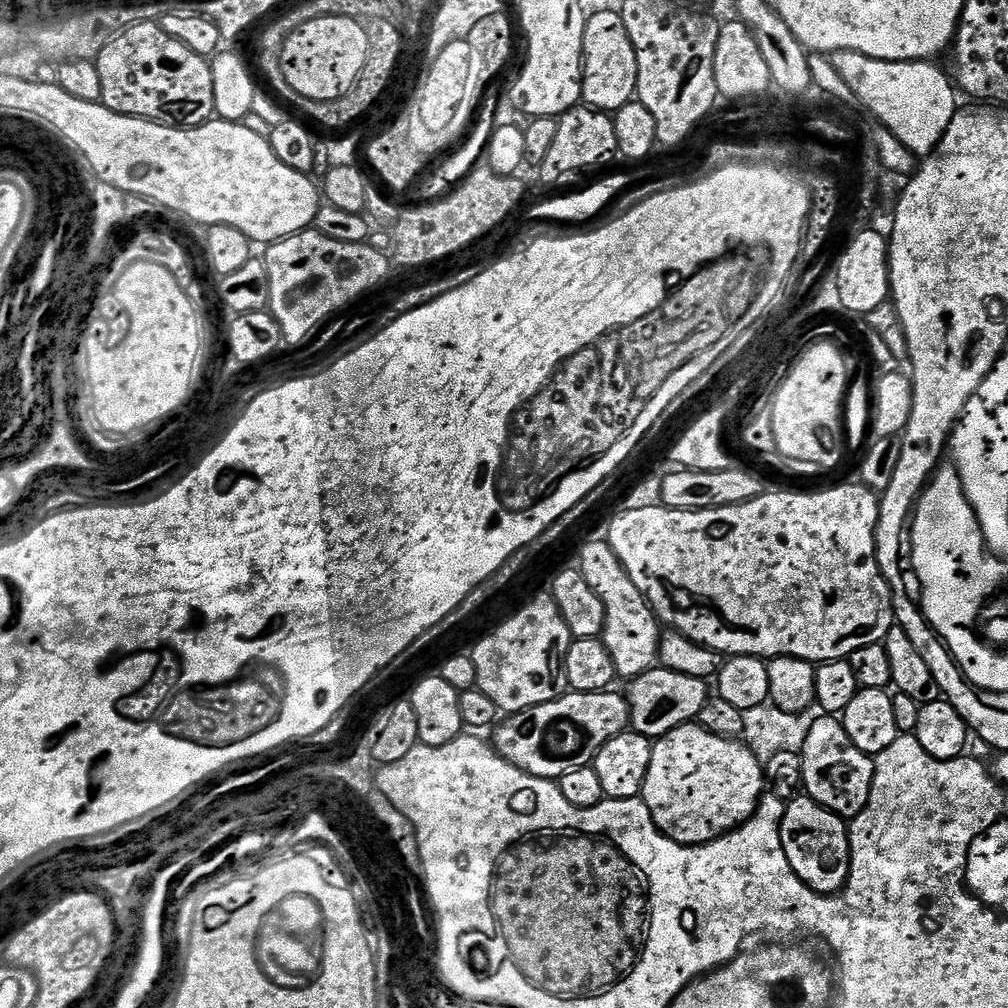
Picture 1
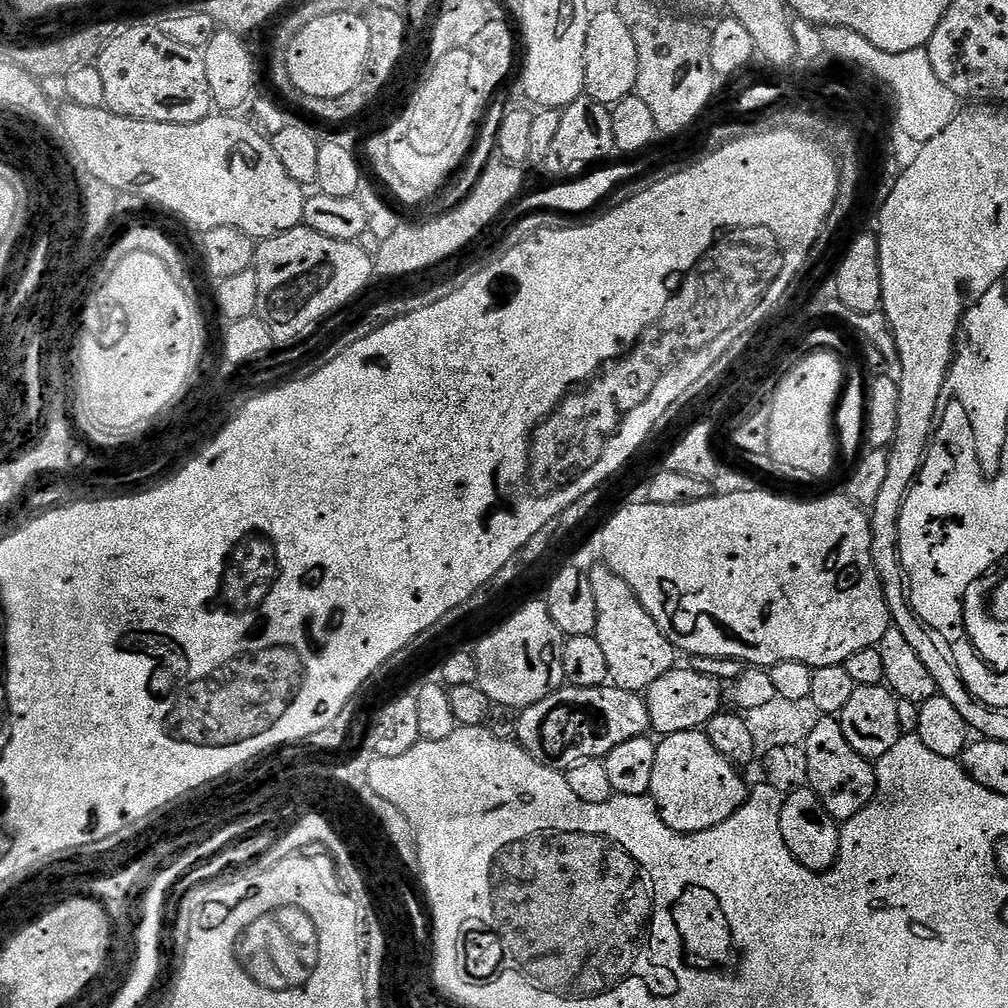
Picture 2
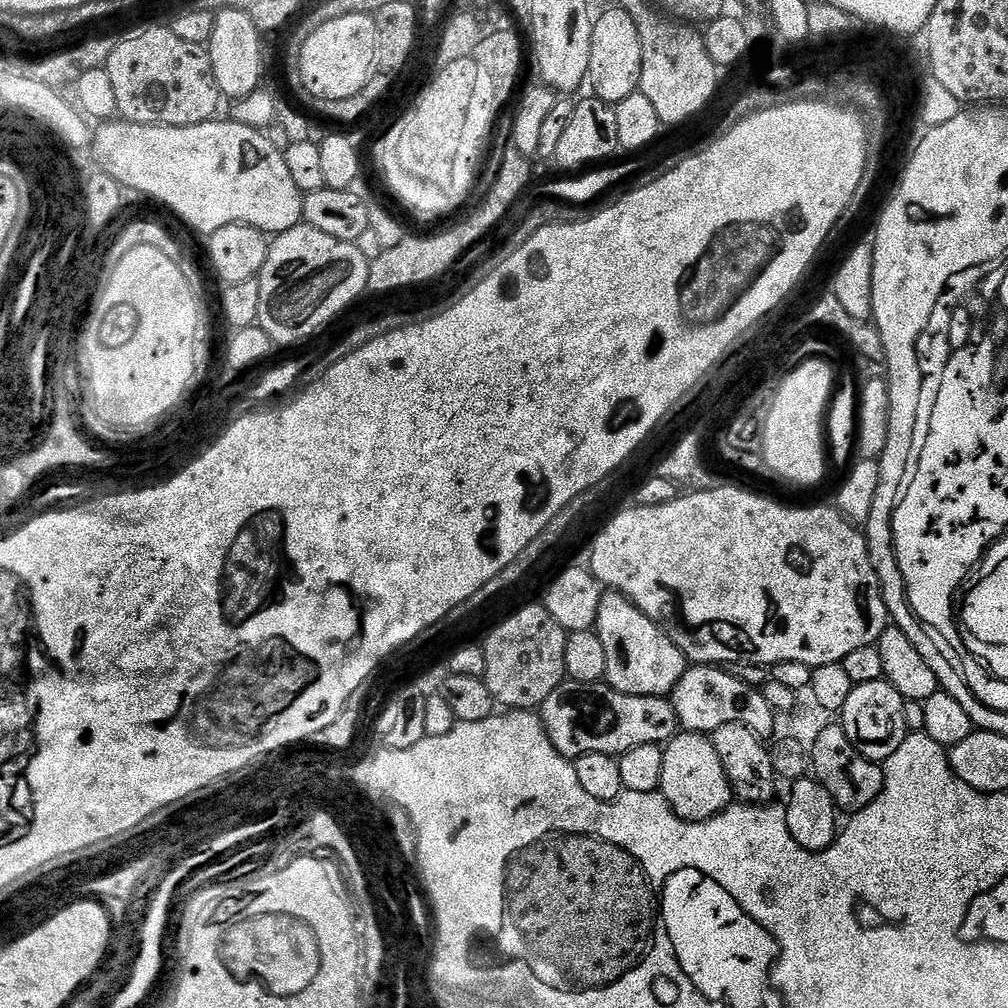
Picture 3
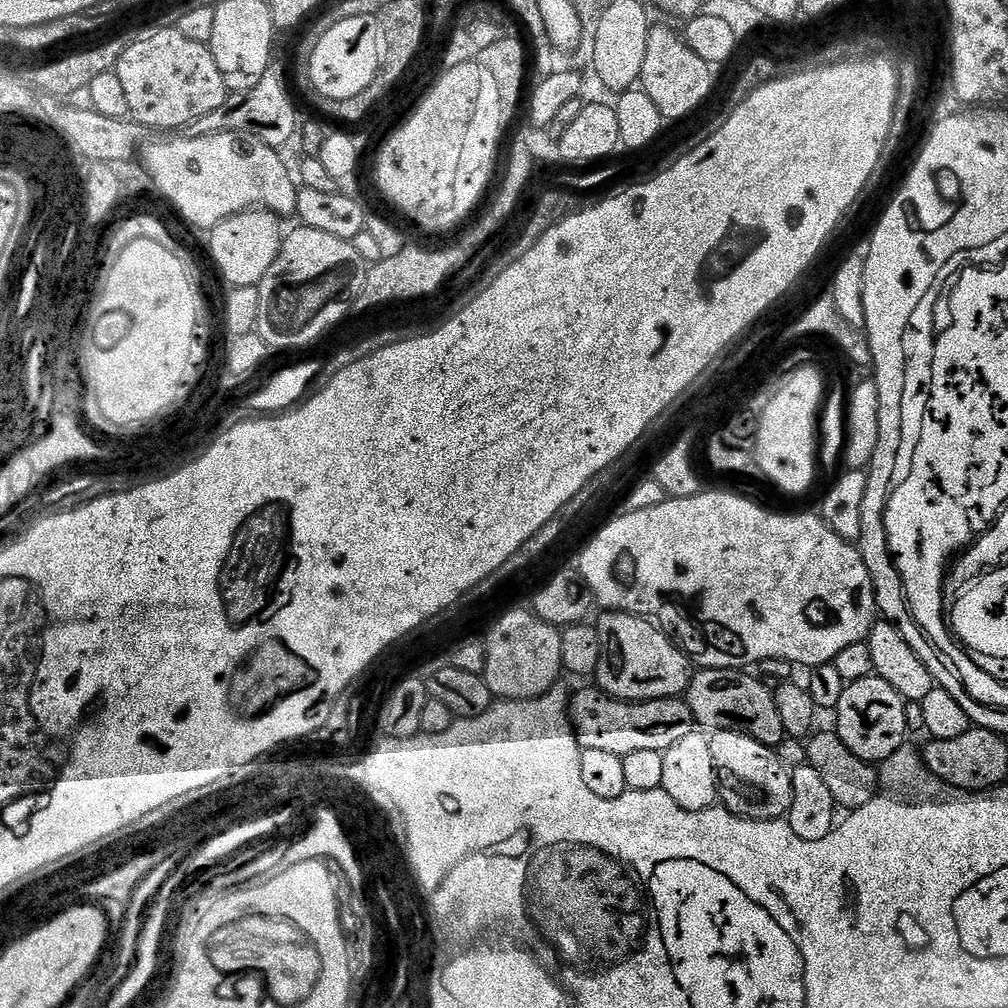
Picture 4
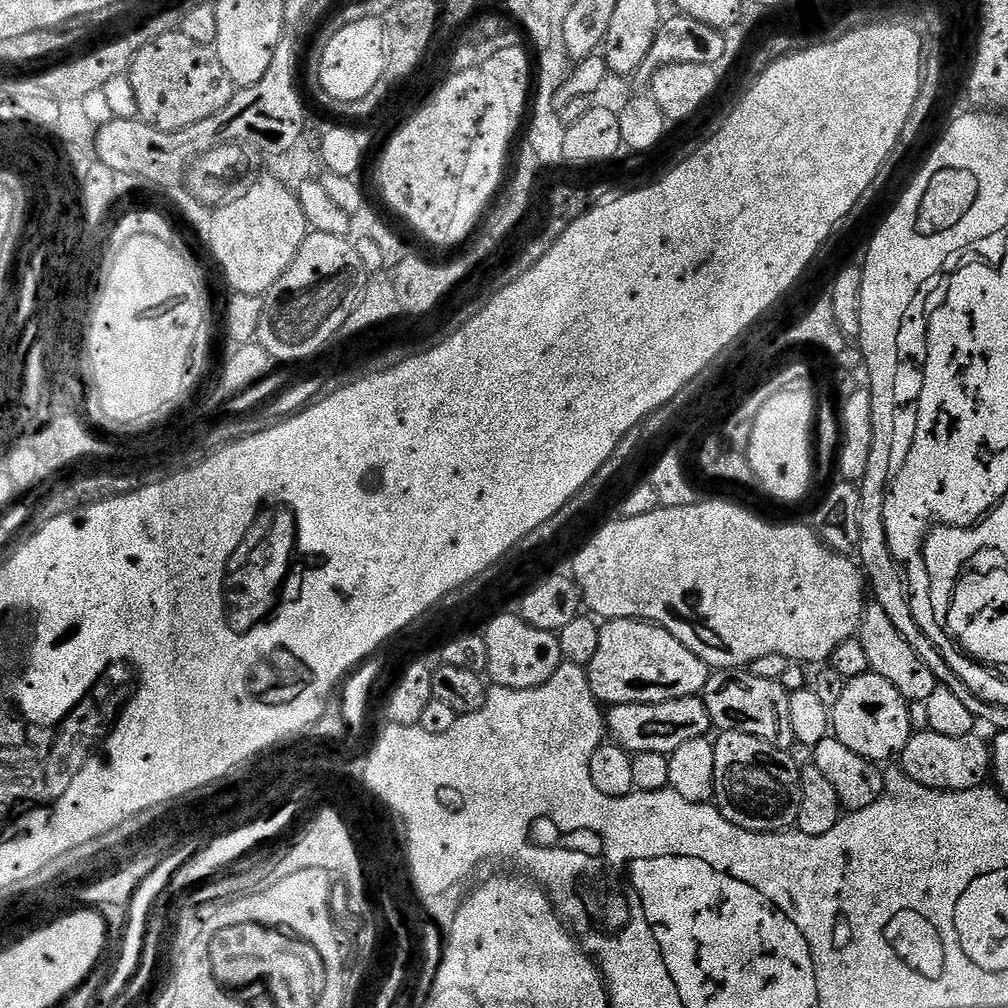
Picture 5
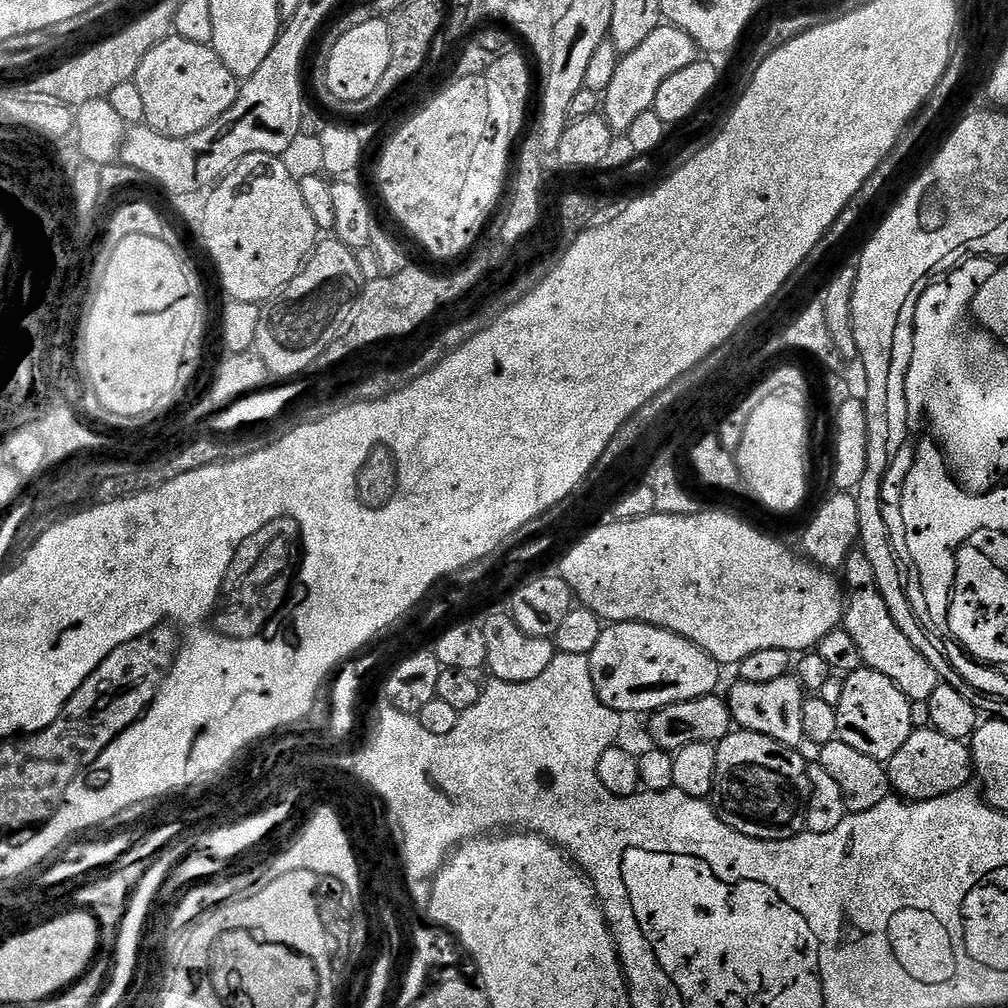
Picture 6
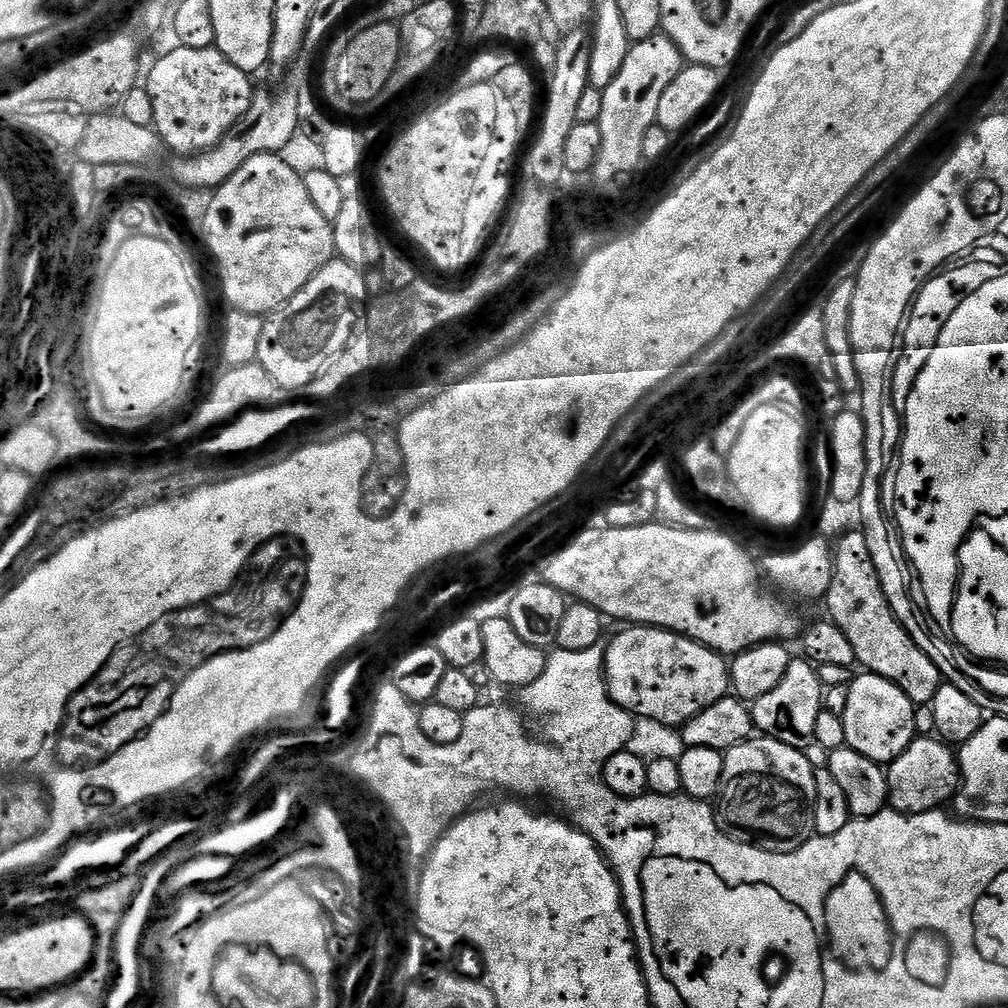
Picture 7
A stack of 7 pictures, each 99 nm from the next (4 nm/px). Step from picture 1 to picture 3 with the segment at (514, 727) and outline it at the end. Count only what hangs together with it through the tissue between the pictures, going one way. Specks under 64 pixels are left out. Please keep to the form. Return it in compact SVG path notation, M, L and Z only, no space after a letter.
M568 680L557 686L554 694L540 705L538 715L558 754L573 762L582 754L606 754L618 758L634 746L664 746L678 732L671 699L622 694L604 682L579 684Z

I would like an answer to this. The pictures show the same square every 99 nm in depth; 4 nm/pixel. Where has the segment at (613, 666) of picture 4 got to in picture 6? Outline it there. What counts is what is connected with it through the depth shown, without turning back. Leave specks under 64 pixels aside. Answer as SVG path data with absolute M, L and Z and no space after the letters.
M639 622L609 623L587 658L598 698L621 714L651 714L671 704L713 695L722 672L716 659L694 642L655 624Z

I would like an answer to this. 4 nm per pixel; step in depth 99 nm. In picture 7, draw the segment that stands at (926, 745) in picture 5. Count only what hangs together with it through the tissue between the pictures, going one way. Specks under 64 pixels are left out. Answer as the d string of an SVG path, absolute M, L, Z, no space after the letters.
M920 736L898 754L898 758L887 765L888 799L895 811L911 814L914 812L934 812L945 807L944 803L951 801L957 795L960 783L960 766L955 751L945 741L932 736Z

